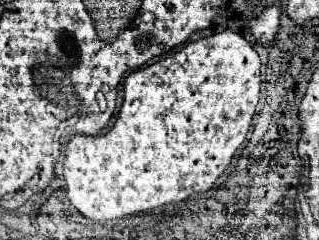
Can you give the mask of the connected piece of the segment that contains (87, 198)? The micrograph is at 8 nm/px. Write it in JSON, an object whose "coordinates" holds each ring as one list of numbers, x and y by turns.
{"coordinates":[[222,31,222,33,210,35,206,39,188,43,176,55,166,57,162,61,156,61,152,65,146,65,138,71,132,71,124,81,124,101,122,101,122,107,120,107,120,113,116,117,114,127,108,133,96,135,96,137,74,135,64,149,64,173,62,175,64,175,64,181,66,181,66,195,68,195,70,203,86,219,90,219,94,223,104,223,104,221,114,221,114,219,120,219,120,217,126,217,126,215,150,211,150,209,162,207,166,203,184,201,190,195,196,195,196,193,206,193,216,183,216,179,226,171,236,149,244,143,246,133,248,133,250,123,252,123,252,115,254,115,256,105,258,105,258,95,260,95,260,57,252,49,252,45,242,35,238,35,234,31]]}

